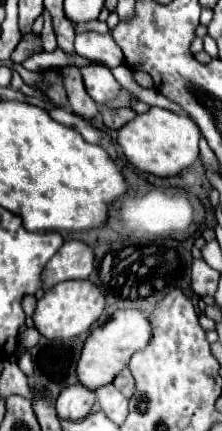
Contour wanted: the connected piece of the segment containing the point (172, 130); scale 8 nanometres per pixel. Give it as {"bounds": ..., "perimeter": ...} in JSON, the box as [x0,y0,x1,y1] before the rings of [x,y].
{"bounds":[117,108,199,176],"perimeter":[[[149,108],[117,130],[117,144],[121,146],[125,160],[137,170],[155,176],[173,176],[199,158],[199,128],[187,116],[163,108]]]}

